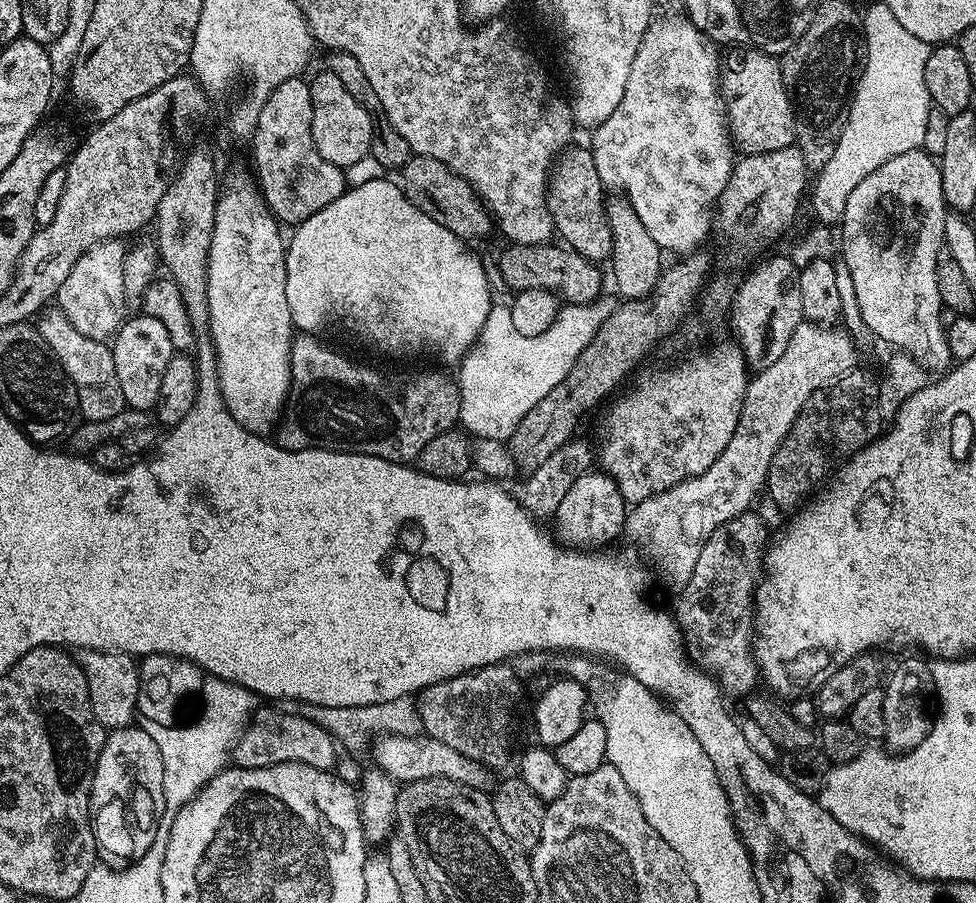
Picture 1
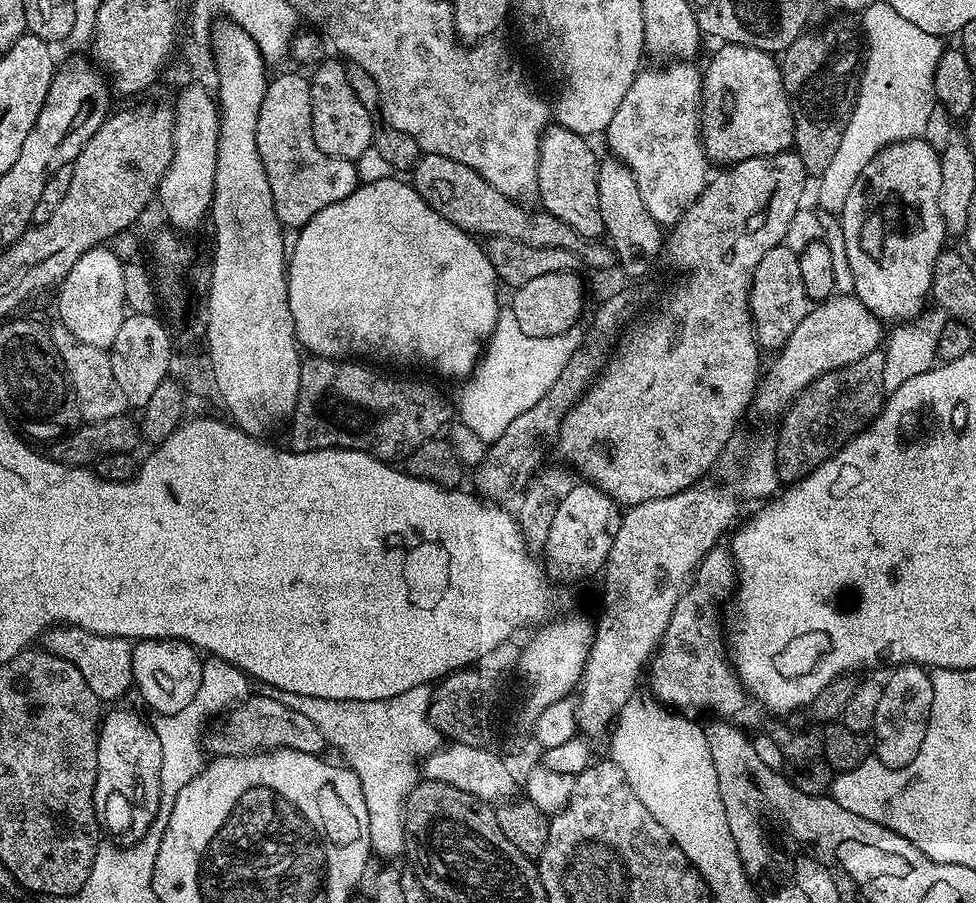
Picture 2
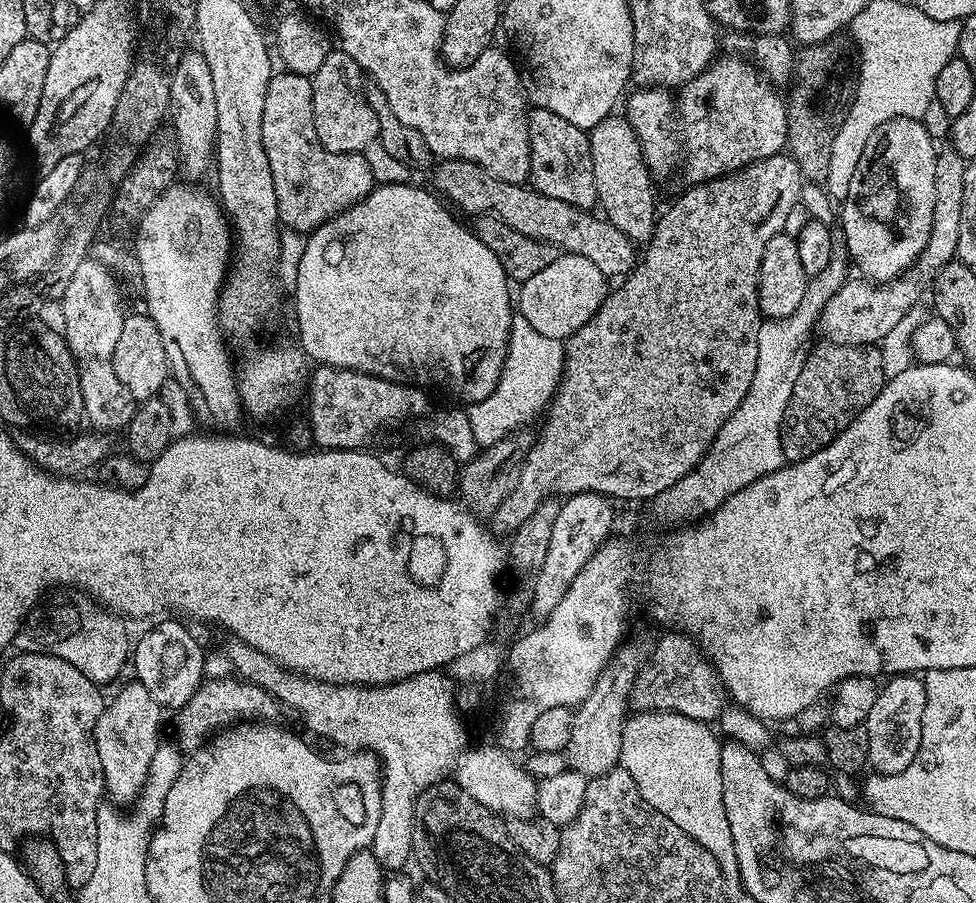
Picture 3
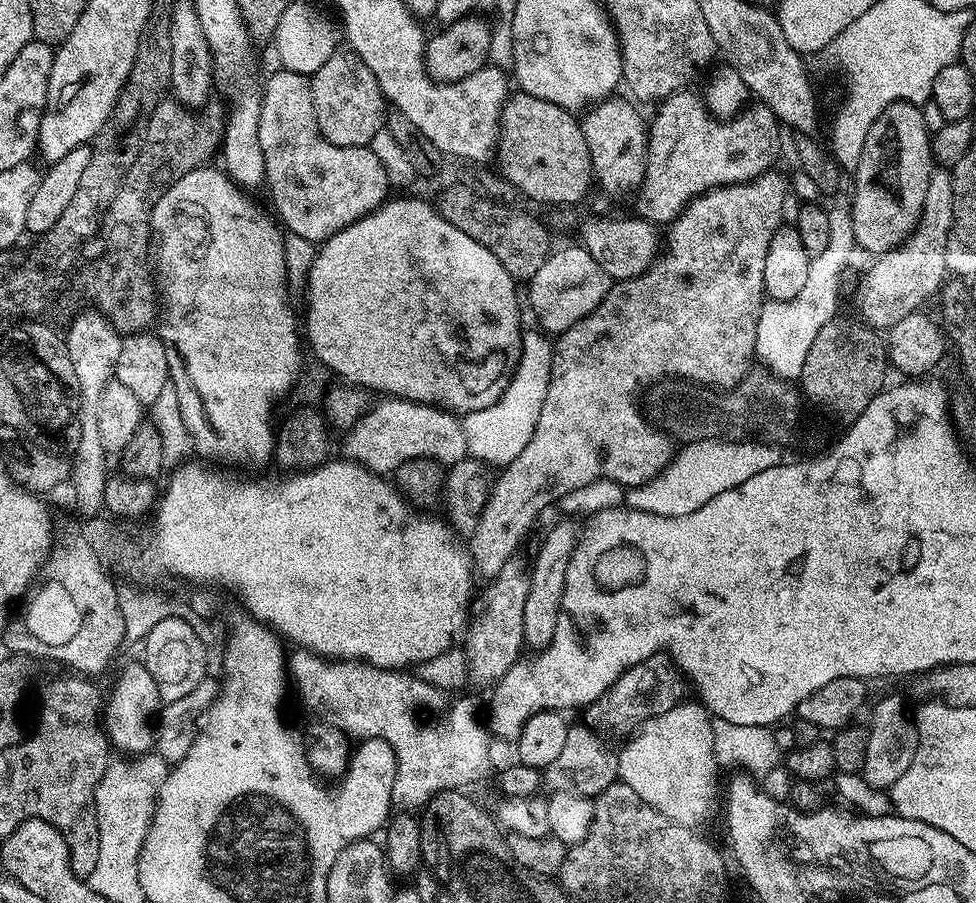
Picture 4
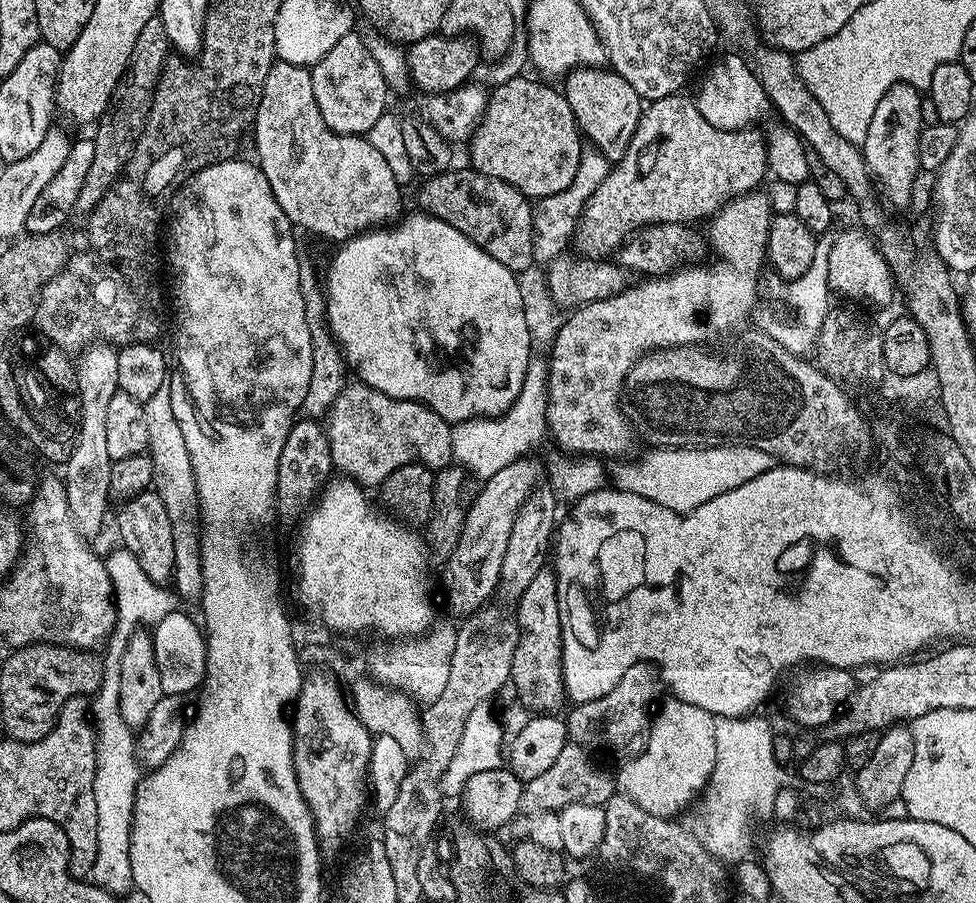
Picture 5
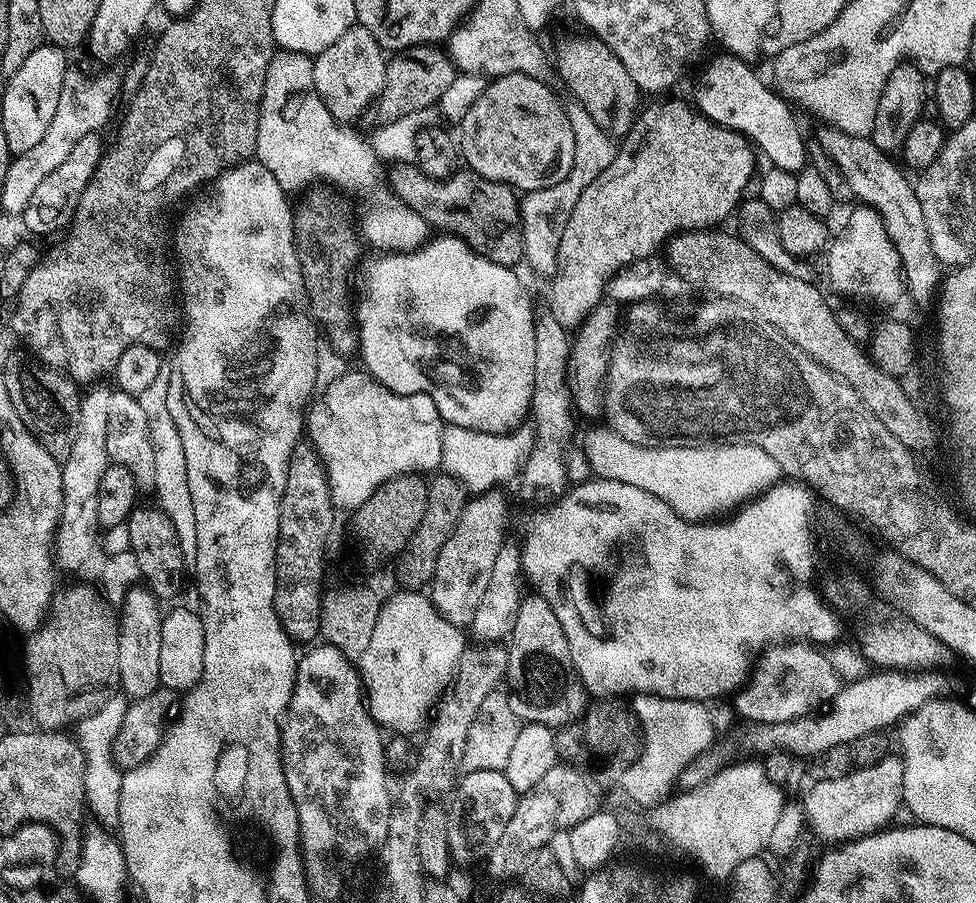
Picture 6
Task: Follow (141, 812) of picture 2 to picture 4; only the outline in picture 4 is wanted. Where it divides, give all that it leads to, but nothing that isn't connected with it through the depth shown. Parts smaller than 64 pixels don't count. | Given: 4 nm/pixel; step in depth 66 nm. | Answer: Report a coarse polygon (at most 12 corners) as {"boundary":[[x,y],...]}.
{"boundary":[[143,662],[116,676],[102,727],[117,753],[154,748],[162,701]]}

